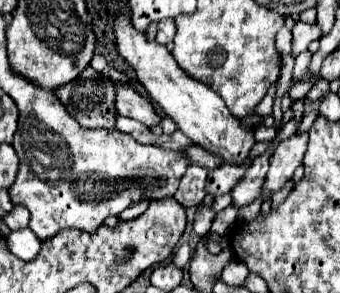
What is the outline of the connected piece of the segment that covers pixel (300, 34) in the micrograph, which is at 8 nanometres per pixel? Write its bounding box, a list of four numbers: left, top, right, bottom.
[292,22,322,56]

